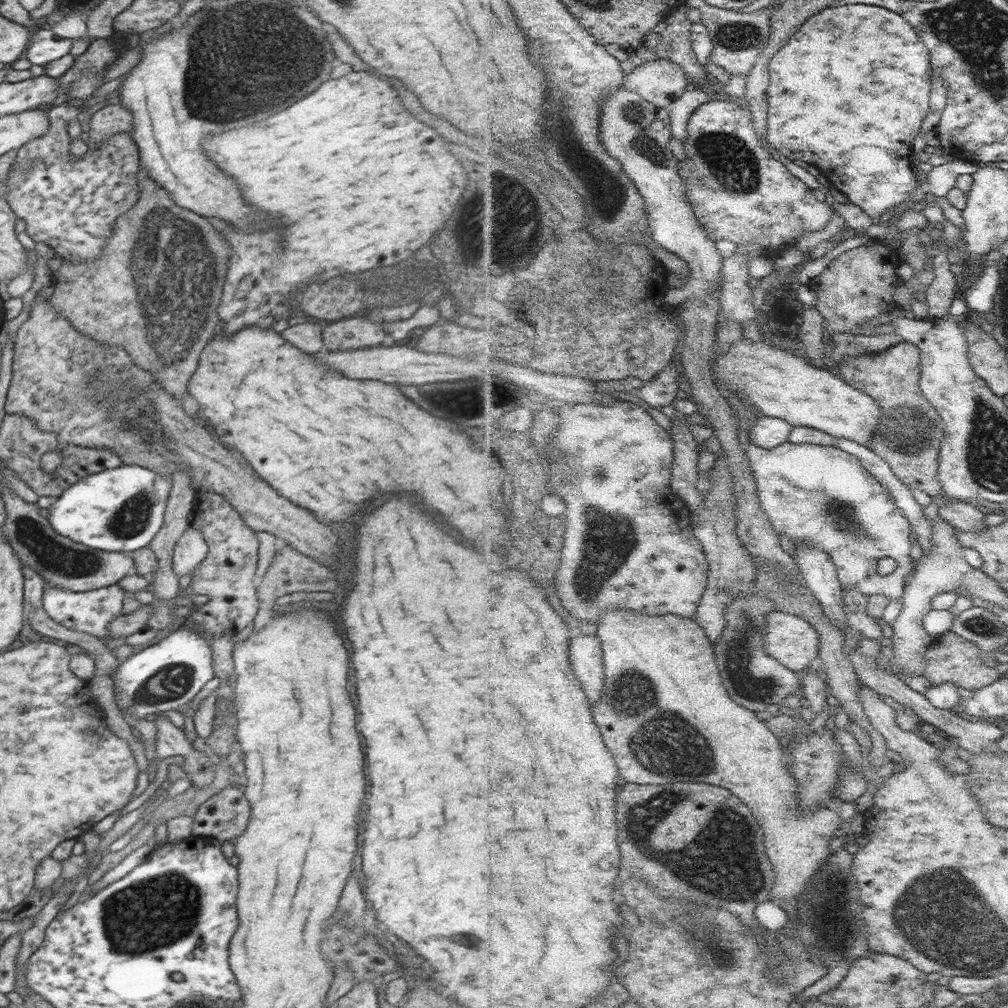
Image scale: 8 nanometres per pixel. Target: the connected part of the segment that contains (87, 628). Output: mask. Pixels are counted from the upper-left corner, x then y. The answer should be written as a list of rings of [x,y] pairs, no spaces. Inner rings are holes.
[[[46,584],[42,598],[42,609],[48,614],[48,617],[52,618],[58,624],[70,630],[86,632],[86,634],[104,640],[106,645],[113,649],[112,652],[116,659],[120,663],[124,663],[126,659],[134,655],[134,648],[130,644],[126,644],[124,639],[111,640],[106,627],[110,625],[110,622],[122,615],[123,600],[125,600],[126,596],[128,596],[127,593],[120,586],[117,586],[117,584],[82,593],[62,590],[60,587]]]

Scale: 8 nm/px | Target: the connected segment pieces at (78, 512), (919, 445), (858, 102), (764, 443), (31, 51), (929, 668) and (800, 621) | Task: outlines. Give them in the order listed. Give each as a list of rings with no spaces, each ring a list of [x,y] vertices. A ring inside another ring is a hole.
[[[137,464],[85,476],[49,507],[49,523],[60,535],[93,549],[130,553],[144,549],[163,525],[171,481]]]
[[[902,340],[886,352],[854,357],[839,373],[851,386],[881,402],[883,415],[871,447],[890,462],[902,482],[925,491],[934,499],[940,497],[943,494],[939,477],[940,448],[945,438],[945,422],[921,388],[921,348],[916,343]]]
[[[848,4],[828,7],[822,12],[811,16],[798,32],[781,48],[771,62],[771,85],[769,88],[769,142],[784,156],[792,161],[802,160],[819,168],[832,186],[838,187],[848,195],[850,202],[860,206],[871,218],[873,224],[887,224],[891,213],[898,211],[898,204],[906,202],[912,194],[920,196],[923,185],[915,174],[912,157],[914,154],[914,140],[922,133],[922,124],[926,120],[928,108],[928,94],[930,94],[930,61],[929,47],[917,31],[917,27],[909,18],[902,16],[898,11],[890,10],[884,6],[871,4]]]
[[[761,414],[750,437],[762,448],[772,450],[772,448],[778,448],[780,444],[790,441],[794,427],[784,418]]]
[[[51,28],[32,31],[29,38],[26,58],[43,66],[66,56],[72,48],[72,39],[59,37]]]
[[[952,631],[942,634],[928,646],[928,650],[926,650],[926,672],[924,675],[930,681],[931,686],[954,683],[973,691],[988,686],[1000,677],[994,663],[985,658],[985,655],[975,642],[964,639]]]
[[[772,612],[765,641],[772,657],[801,675],[821,661],[820,631],[801,615]]]

